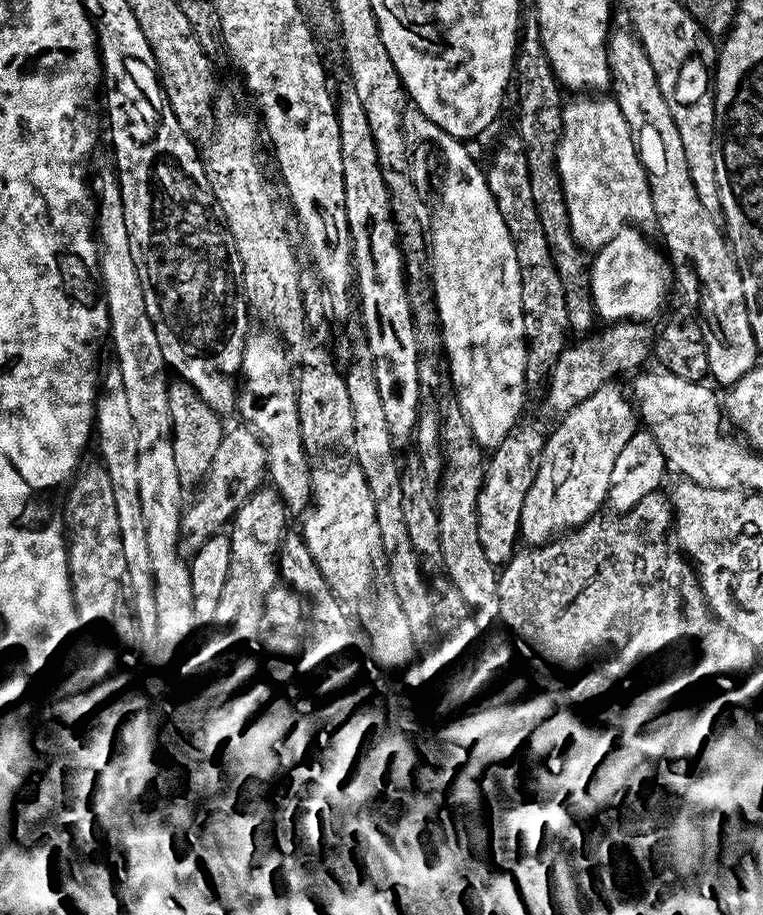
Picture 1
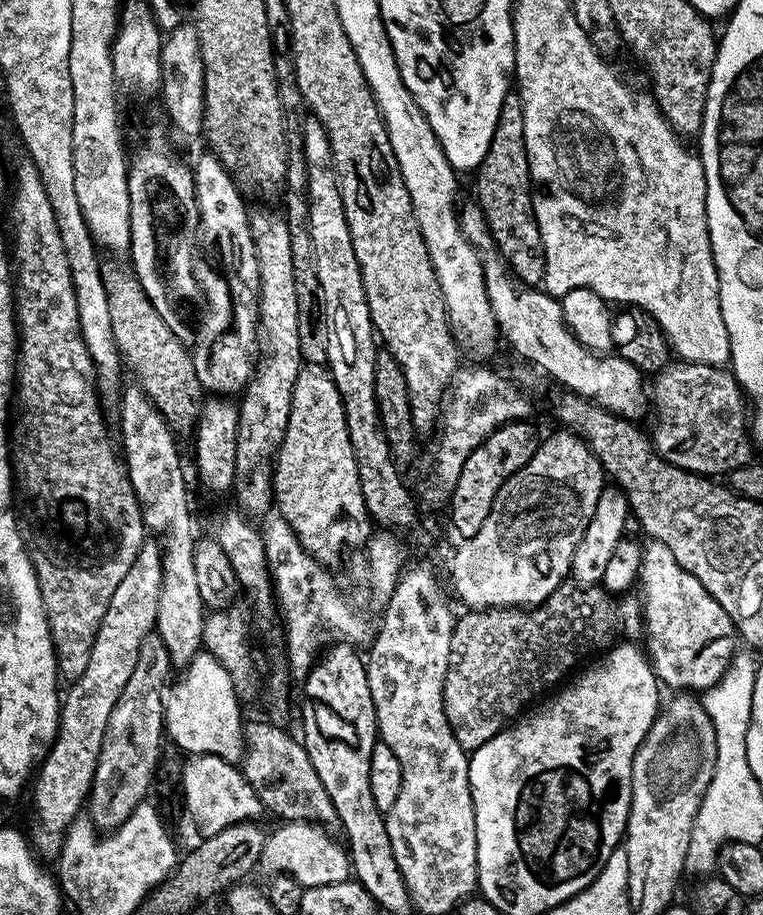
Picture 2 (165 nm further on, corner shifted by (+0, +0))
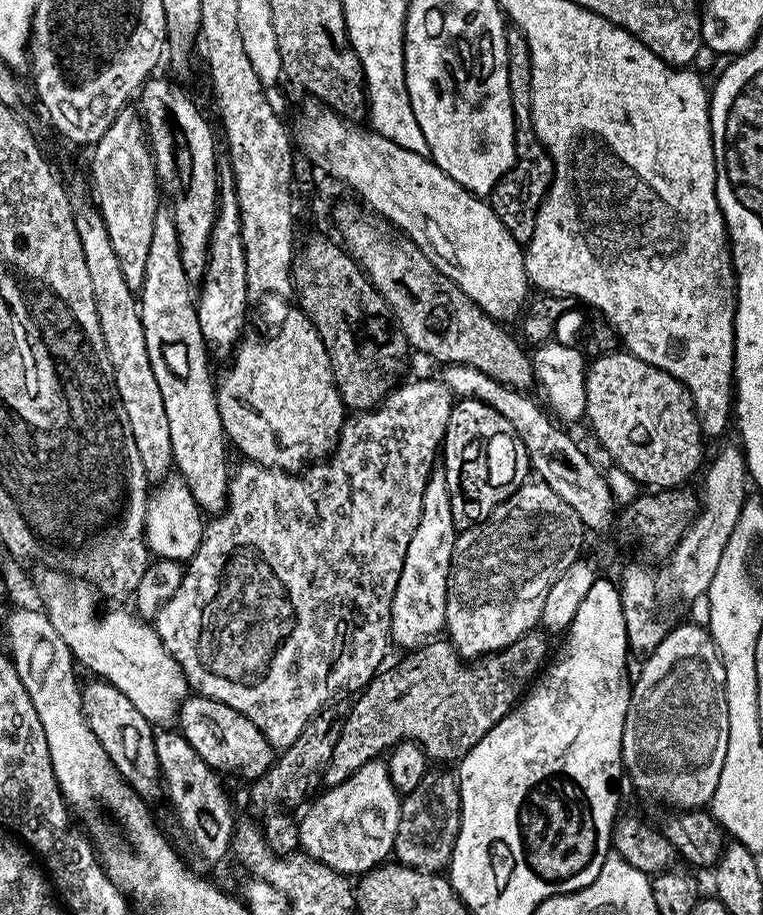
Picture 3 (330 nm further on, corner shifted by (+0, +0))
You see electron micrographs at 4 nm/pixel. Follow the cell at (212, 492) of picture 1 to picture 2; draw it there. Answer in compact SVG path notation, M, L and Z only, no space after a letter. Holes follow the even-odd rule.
M145 539L138 558L134 558L134 566L130 566L130 570L126 570L126 578L118 582L110 598L110 606L106 606L106 614L102 614L102 622L86 662L86 671L82 673L82 678L71 681L69 688L72 689L69 692L63 693L56 741L48 749L31 785L36 825L30 831L30 843L37 857L59 857L68 827L85 811L110 714L138 663L142 638L149 636L156 627L162 566L161 545L155 539Z

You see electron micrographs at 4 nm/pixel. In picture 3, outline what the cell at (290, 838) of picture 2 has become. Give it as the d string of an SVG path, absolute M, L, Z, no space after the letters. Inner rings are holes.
M383 759L371 760L366 766L362 766L352 776L346 778L346 782L331 785L327 790L307 805L308 813L300 816L298 823L300 828L299 847L315 860L321 860L326 866L330 866L335 872L345 874L363 874L371 868L377 867L393 855L396 847L396 835L398 834L398 822L400 821L400 805L402 796L392 785L388 776L388 765Z

